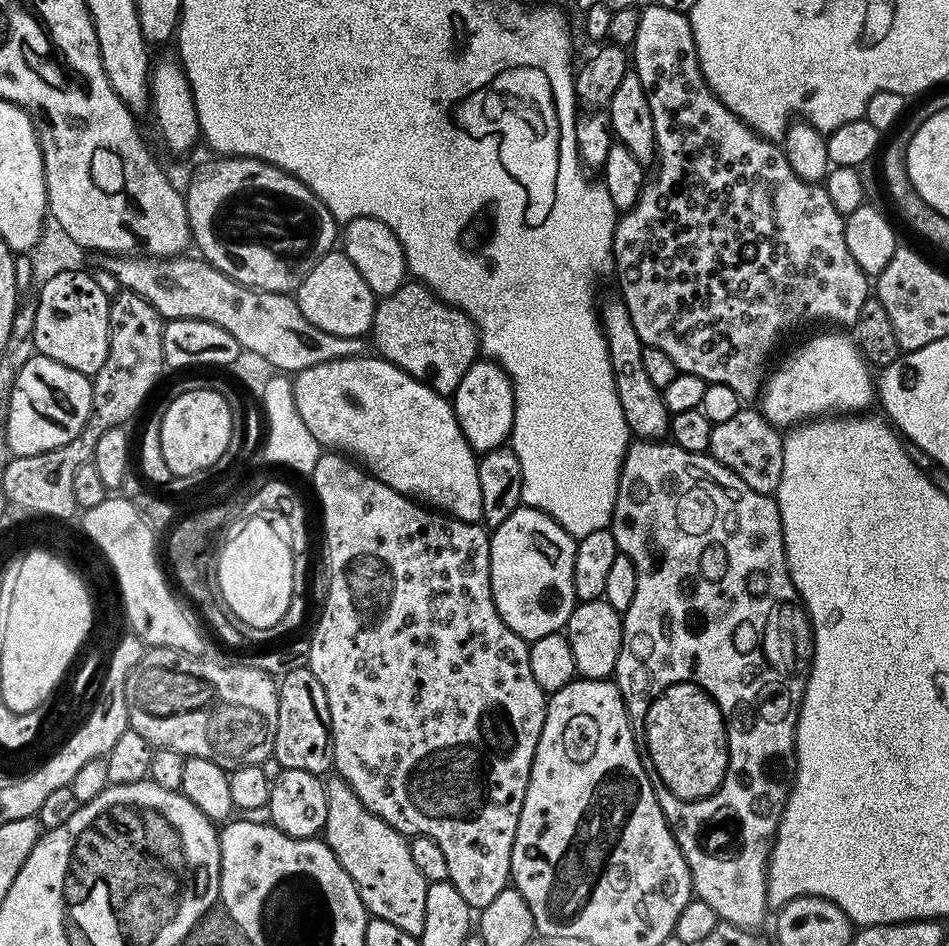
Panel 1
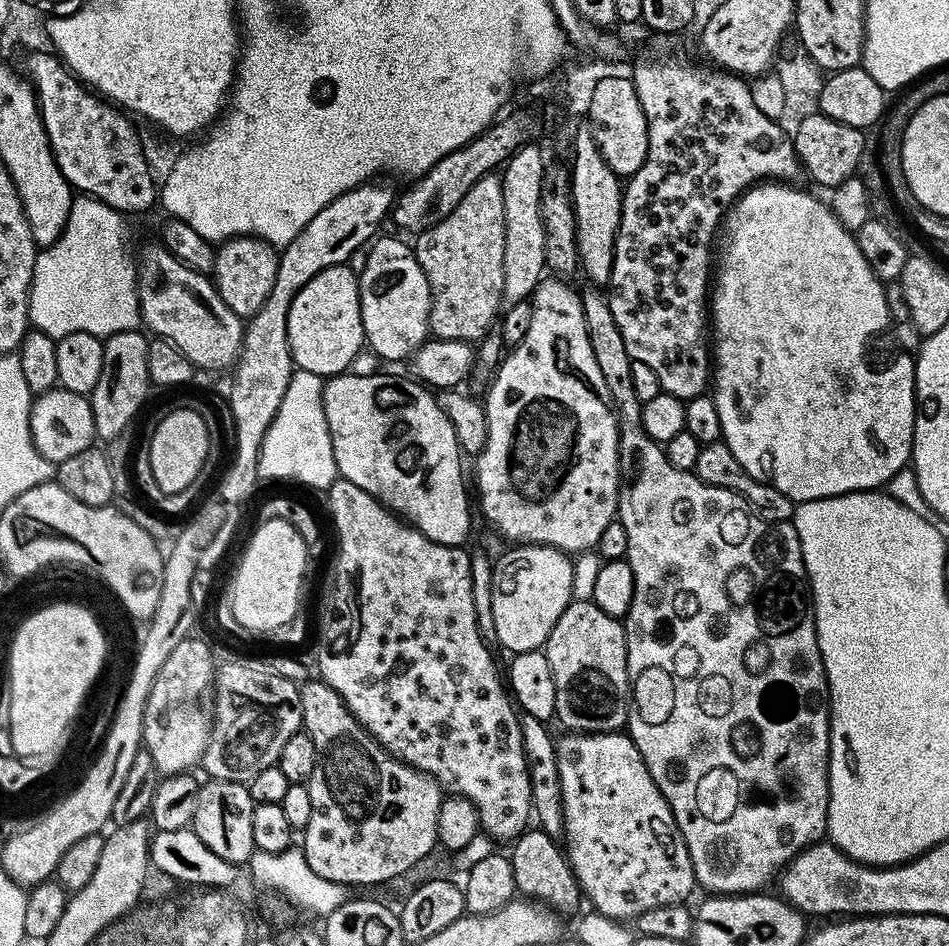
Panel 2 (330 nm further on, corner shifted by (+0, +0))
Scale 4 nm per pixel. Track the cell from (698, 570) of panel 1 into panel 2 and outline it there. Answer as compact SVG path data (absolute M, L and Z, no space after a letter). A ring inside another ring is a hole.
M596 286L585 289L580 292L580 301L586 318L586 330L594 350L594 358L598 361L598 370L602 370L602 378L606 378L606 390L610 390L613 405L618 406L622 477L618 519L626 529L626 559L634 574L634 598L628 607L627 616L622 620L630 681L626 735L632 739L634 746L638 746L638 754L642 754L646 770L650 770L650 778L654 778L658 790L666 798L674 814L678 830L686 842L690 862L694 866L697 885L701 889L704 887L705 893L708 894L756 894L767 889L764 887L771 880L773 883L783 868L803 848L817 843L828 831L828 679L818 646L816 614L812 611L812 593L808 573L804 571L802 546L795 523L767 524L736 492L702 482L702 478L698 478L695 471L674 470L674 466L670 466L663 447L654 443L640 425L642 401L638 394L634 394L633 383L630 382L633 360L630 354L626 354L626 345L623 344L622 334L618 331L618 322L614 322L614 314L610 314L607 295Z

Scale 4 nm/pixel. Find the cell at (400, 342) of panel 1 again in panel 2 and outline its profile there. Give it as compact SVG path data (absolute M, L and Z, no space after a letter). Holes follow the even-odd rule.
M496 174L484 176L450 210L442 222L430 226L415 237L414 251L432 295L428 323L437 340L479 342L488 327L501 315L499 302L503 294L503 250L506 247L506 210L503 186Z

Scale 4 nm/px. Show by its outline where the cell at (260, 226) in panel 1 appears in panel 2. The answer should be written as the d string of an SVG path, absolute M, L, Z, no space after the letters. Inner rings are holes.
M236 236L233 240L223 241L216 249L216 271L214 283L220 291L222 302L242 318L251 318L270 298L274 278L278 274L280 261L277 249L256 236Z

